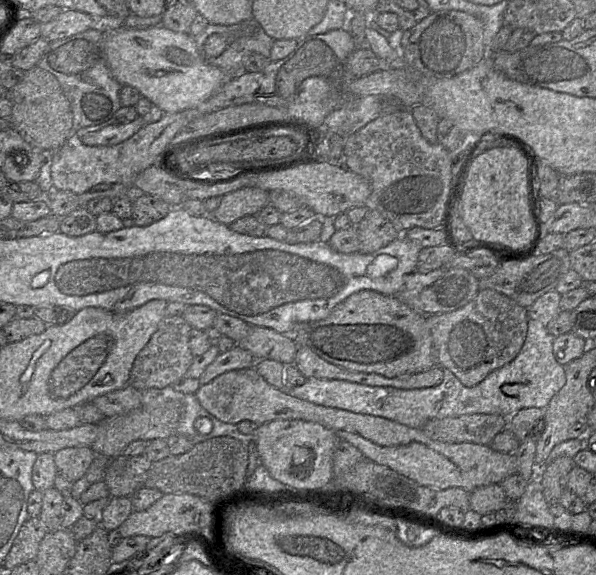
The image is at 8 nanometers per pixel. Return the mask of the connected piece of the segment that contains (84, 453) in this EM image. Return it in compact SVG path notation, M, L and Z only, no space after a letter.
M88 446L67 447L54 453L58 473L76 482L84 476L97 454Z

